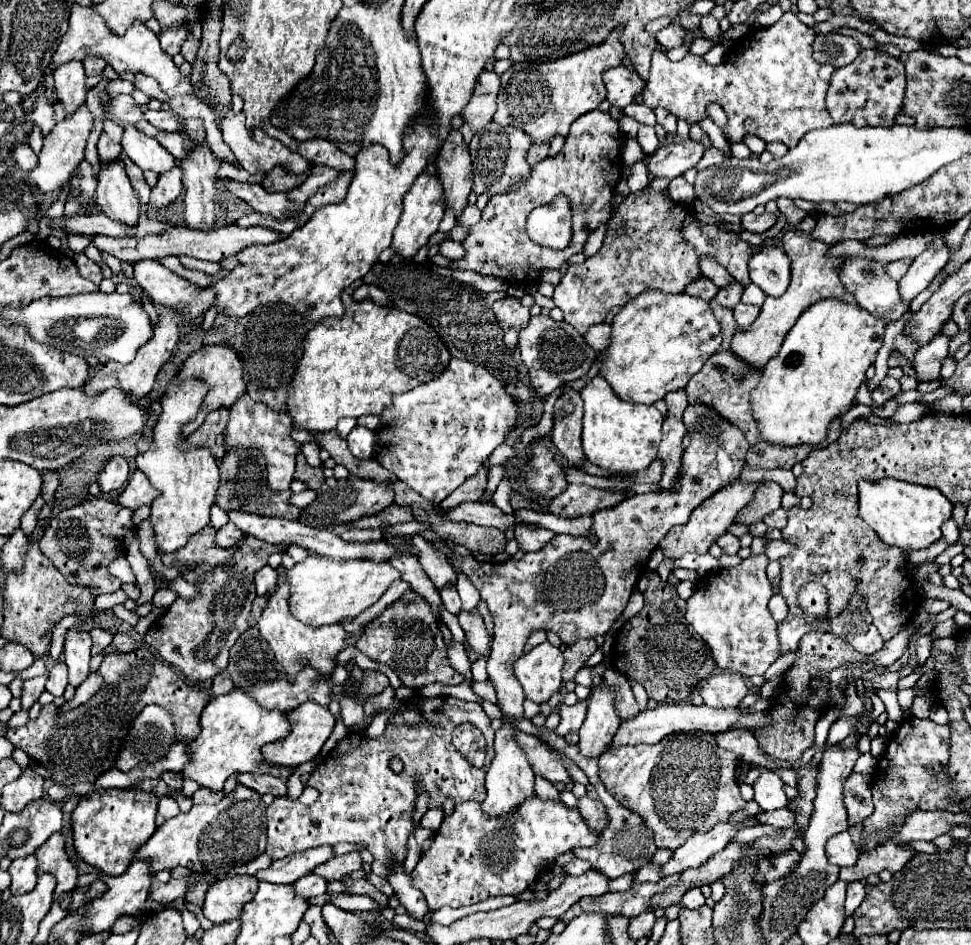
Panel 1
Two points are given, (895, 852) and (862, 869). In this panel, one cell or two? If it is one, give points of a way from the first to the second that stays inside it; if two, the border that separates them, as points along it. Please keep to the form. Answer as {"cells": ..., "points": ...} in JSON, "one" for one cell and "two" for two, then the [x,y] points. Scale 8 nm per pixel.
{"cells":"one","points":[[879,862]]}

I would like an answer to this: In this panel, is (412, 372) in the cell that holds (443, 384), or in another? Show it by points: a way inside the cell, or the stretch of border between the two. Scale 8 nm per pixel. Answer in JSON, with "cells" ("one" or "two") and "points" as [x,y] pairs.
{"cells":"two","points":[[395,394],[408,392],[414,389],[414,387],[422,385],[422,383],[428,383],[434,377],[441,375],[451,358]]}

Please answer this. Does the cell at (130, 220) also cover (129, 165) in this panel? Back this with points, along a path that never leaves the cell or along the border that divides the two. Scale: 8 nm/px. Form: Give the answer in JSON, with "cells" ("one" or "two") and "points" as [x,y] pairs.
{"cells":"two","points":[[121,160],[124,162],[126,175],[134,191],[137,193],[143,210]]}

